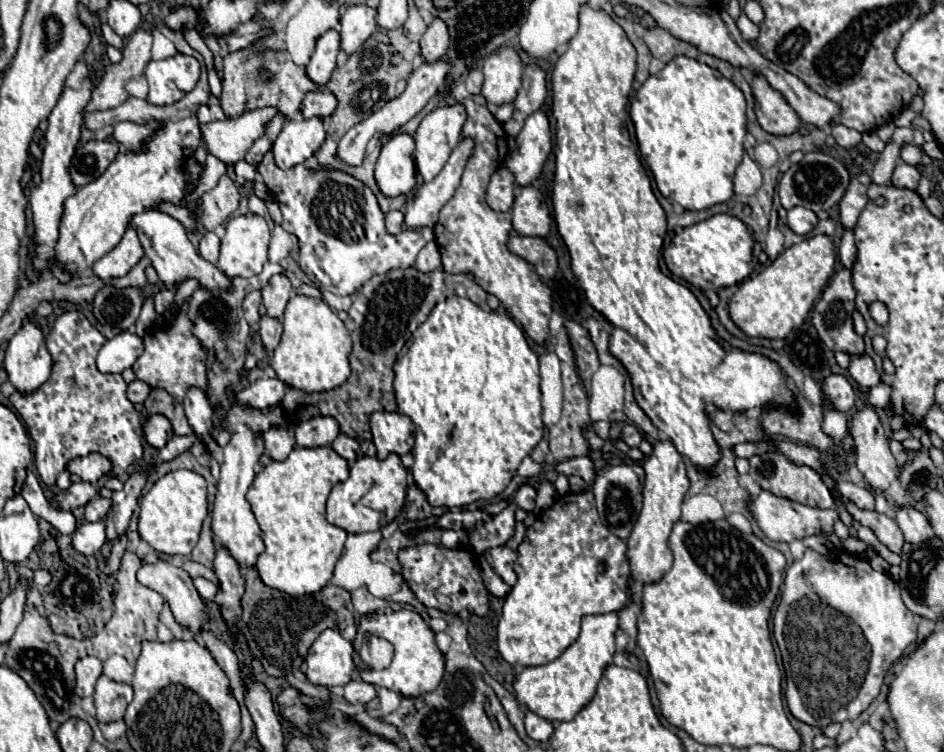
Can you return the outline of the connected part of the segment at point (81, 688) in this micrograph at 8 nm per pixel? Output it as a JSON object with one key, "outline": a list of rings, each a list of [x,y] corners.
{"outline":[[[84,655],[78,659],[75,665],[76,684],[74,692],[78,697],[92,697],[94,685],[98,677],[102,675],[102,661],[90,655]]]}

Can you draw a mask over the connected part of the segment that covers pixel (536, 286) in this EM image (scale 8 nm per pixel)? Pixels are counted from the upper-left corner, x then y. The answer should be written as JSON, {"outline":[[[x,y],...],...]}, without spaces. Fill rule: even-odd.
{"outline":[[[464,99],[468,119],[464,123],[464,137],[472,137],[476,141],[474,155],[470,157],[462,183],[456,189],[454,197],[440,211],[440,219],[434,227],[434,237],[438,249],[442,253],[442,265],[446,273],[472,273],[474,281],[488,293],[496,295],[500,305],[522,325],[524,333],[538,345],[544,345],[550,331],[548,321],[552,315],[552,291],[542,283],[534,267],[518,255],[512,255],[506,247],[512,217],[508,213],[498,215],[492,211],[486,201],[486,187],[492,173],[506,159],[508,151],[508,135],[502,125],[494,119],[488,107],[474,103],[472,99]],[[484,219],[484,221],[482,221]]]}

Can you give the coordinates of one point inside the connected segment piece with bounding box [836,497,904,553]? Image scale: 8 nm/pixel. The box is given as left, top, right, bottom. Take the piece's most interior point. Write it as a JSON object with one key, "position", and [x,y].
{"position":[885,529]}

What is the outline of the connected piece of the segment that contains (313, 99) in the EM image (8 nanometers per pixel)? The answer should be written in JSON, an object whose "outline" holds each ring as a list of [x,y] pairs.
{"outline":[[[308,91],[304,101],[302,101],[302,115],[306,119],[310,117],[328,117],[332,115],[336,109],[336,97],[332,93],[318,93],[316,91]]]}

